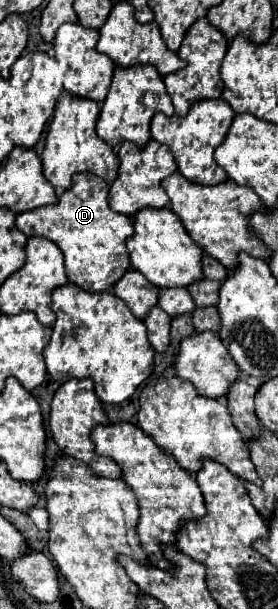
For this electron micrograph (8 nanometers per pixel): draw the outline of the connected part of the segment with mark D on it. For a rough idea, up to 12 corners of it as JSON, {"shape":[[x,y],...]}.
{"shape":[[79,173],[55,207],[17,215],[65,255],[71,283],[107,291],[129,271],[133,219]]}

